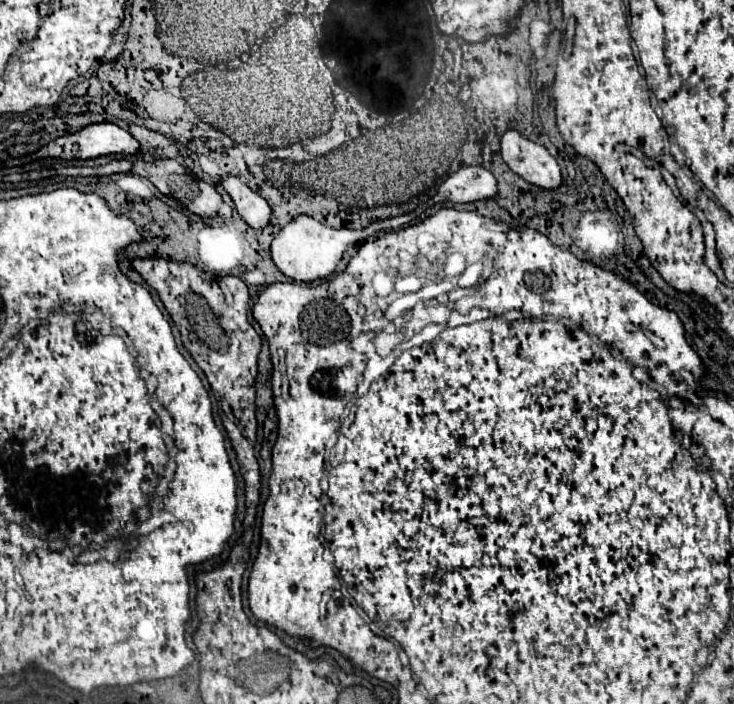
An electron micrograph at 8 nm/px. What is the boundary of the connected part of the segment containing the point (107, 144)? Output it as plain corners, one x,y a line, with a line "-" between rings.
90,124
80,132
50,142
40,150
38,158
64,158
64,150
76,150
74,158
90,160
110,154
136,154
138,142
116,124

